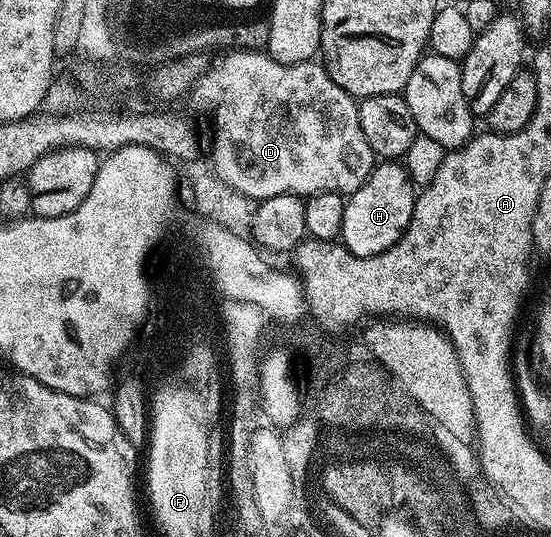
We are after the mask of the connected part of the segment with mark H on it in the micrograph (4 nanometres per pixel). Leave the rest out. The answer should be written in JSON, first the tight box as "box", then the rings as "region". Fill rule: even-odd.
{"box":[340,159,418,257],"region":[[[384,159],[373,168],[372,174],[358,187],[358,191],[347,194],[344,203],[344,214],[342,215],[342,231],[340,237],[342,243],[354,255],[359,257],[373,257],[398,243],[414,215],[416,198],[418,196],[417,186],[413,185],[408,178],[408,170],[396,159]]]}

